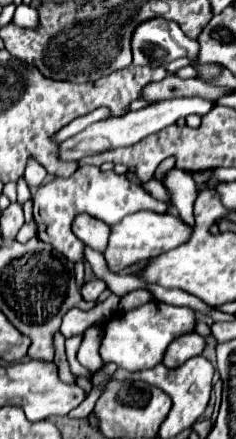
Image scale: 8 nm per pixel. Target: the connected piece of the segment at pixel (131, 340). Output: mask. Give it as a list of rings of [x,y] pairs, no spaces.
[[[151,301],[133,311],[117,313],[109,319],[103,327],[99,353],[103,361],[113,361],[117,367],[131,371],[131,373],[151,369],[163,361],[165,351],[171,345],[171,341],[179,339],[185,333],[193,333],[195,325],[197,325],[197,317],[191,307],[177,307],[177,305],[167,305],[167,303],[159,305]]]

